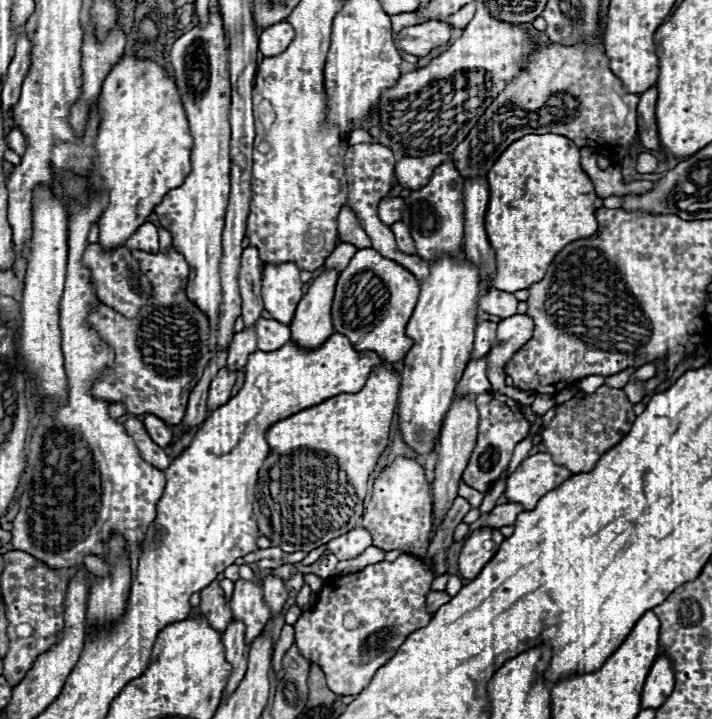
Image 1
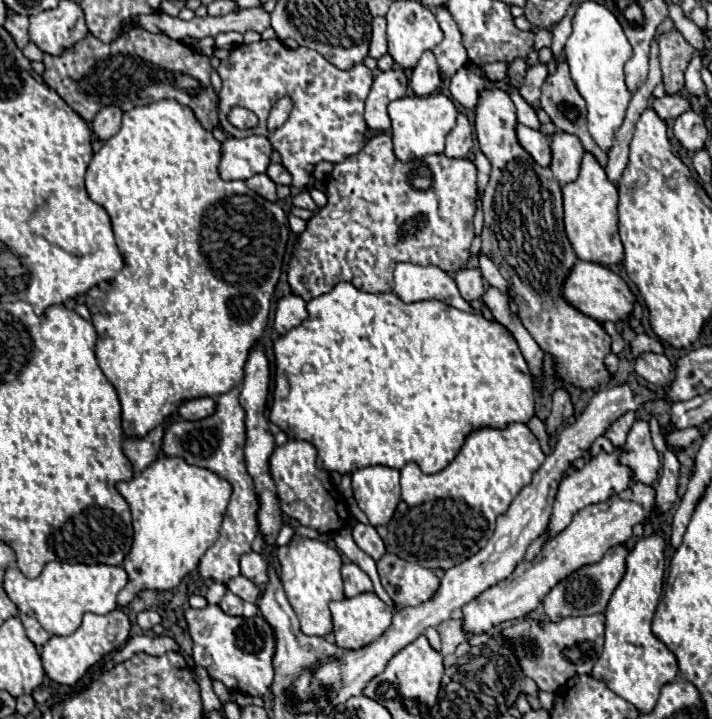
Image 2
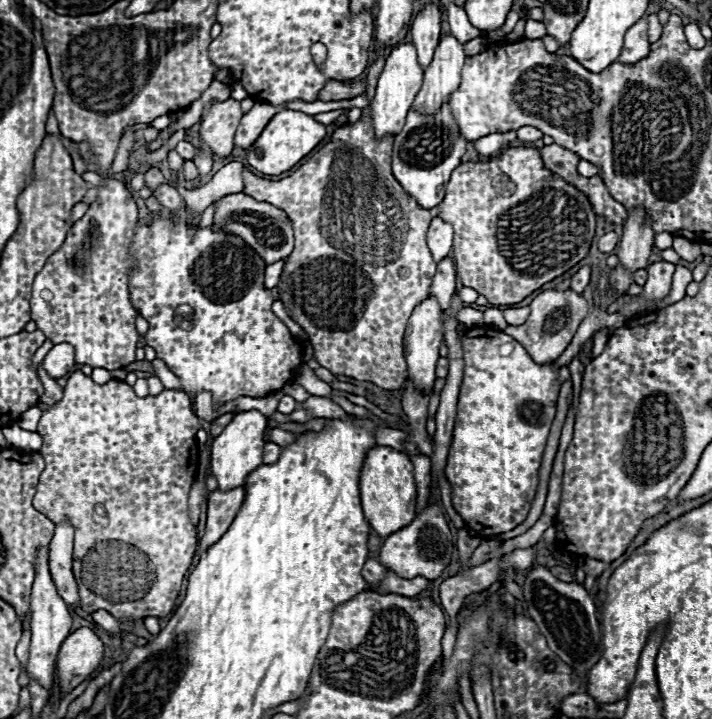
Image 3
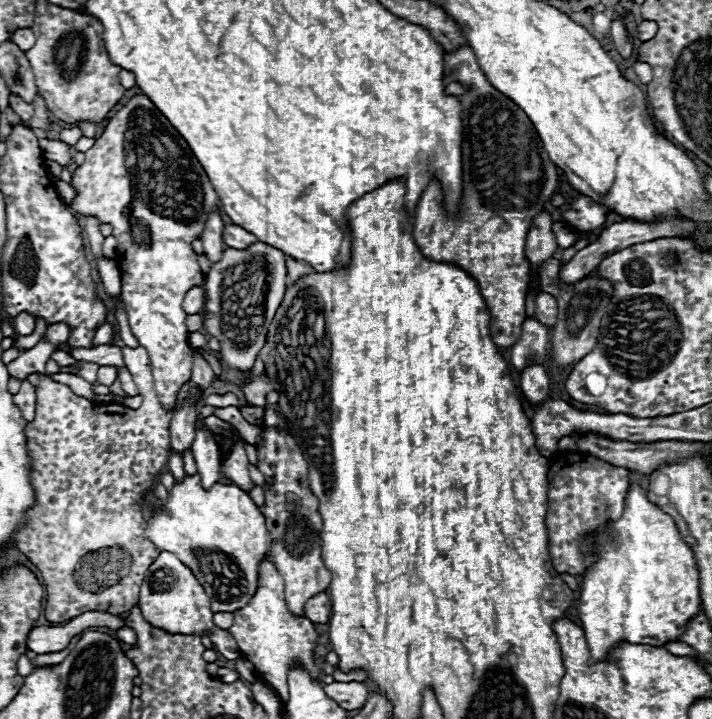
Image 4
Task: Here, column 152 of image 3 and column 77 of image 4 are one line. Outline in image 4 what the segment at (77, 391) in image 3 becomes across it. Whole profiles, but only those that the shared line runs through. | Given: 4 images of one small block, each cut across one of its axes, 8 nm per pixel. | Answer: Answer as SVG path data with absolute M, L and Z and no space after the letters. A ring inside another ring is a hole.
M122 346L125 366L128 368L142 400L142 406L132 410L122 404L100 404L76 396L66 384L54 382L52 378L38 374L40 384L36 388L36 416L26 424L26 448L30 454L30 480L36 492L36 504L24 514L28 526L16 532L18 550L28 556L34 566L38 566L44 586L46 586L46 620L60 624L88 610L102 610L110 614L124 614L136 602L140 586L144 582L148 566L158 558L158 550L142 534L146 526L144 518L144 496L154 484L156 476L166 470L170 456L170 416L174 410L164 410L158 402L152 386L152 368L148 354L142 346L128 348ZM90 556L90 560L82 560ZM76 570L86 570L86 584L76 580ZM120 570L120 572L116 572Z

